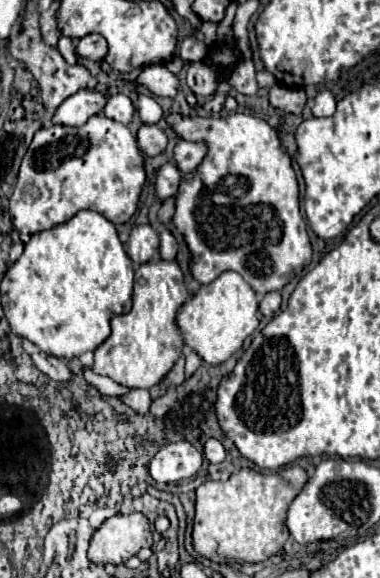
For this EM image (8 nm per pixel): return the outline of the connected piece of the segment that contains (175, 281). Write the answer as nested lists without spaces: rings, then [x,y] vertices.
[[[176,260],[146,262],[136,270],[134,276],[134,304],[128,314],[114,316],[110,320],[112,334],[94,352],[96,374],[110,376],[112,380],[128,388],[152,388],[156,386],[178,360],[184,340],[176,326],[178,308],[188,300],[188,288],[184,274]]]

